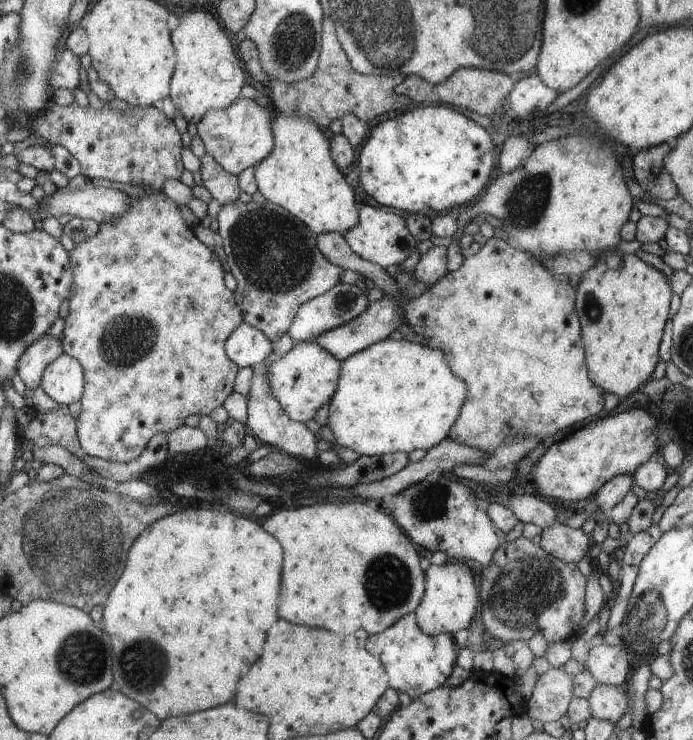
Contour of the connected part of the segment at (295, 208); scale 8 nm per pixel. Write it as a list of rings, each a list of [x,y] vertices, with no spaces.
[[[279,114],[276,121],[272,121],[275,134],[275,148],[254,167],[257,187],[265,200],[279,207],[285,208],[290,214],[297,215],[300,223],[305,223],[317,235],[322,233],[340,233],[345,235],[358,224],[358,208],[356,208],[356,194],[342,178],[340,170],[332,162],[328,138],[322,134],[310,119],[291,117]]]

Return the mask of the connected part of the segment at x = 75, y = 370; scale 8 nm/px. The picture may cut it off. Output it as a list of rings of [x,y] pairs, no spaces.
[[[65,352],[41,376],[42,390],[58,405],[78,402],[84,396],[85,371],[78,359]]]

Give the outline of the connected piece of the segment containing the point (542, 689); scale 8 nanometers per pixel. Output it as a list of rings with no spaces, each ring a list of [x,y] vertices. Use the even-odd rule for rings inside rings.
[[[553,667],[537,678],[525,712],[531,722],[559,721],[573,698],[573,676]]]

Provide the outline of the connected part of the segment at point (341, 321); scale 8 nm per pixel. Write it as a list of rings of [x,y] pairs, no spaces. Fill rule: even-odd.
[[[338,282],[332,289],[318,295],[316,298],[306,301],[297,310],[297,316],[294,317],[293,324],[289,330],[289,335],[296,343],[310,343],[321,334],[328,333],[329,330],[336,329],[353,321],[369,308],[370,301],[367,294],[364,293],[357,285],[350,283]]]

